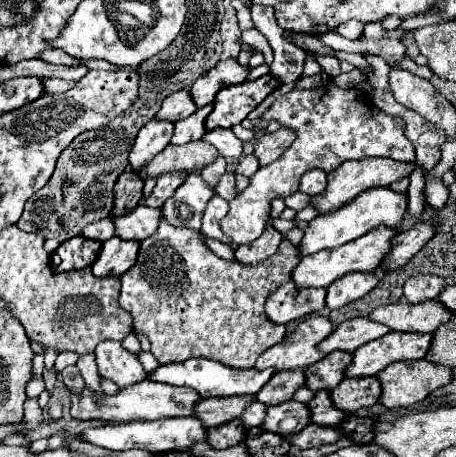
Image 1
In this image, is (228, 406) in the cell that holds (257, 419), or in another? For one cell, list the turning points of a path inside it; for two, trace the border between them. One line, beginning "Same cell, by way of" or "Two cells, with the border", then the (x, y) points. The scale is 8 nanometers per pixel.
Two cells, with the border (239, 420), (239, 418), (243, 416), (243, 414), (246, 412), (247, 408), (249, 408), (251, 404), (255, 404), (255, 402), (257, 401)

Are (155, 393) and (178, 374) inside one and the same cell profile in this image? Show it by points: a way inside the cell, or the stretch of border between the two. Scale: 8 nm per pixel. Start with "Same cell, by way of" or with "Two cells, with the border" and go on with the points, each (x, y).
Two cells, with the border (148, 378), (150, 378), (152, 381), (160, 382), (161, 384), (173, 385), (178, 387), (191, 387), (192, 389), (198, 391), (198, 393), (204, 399)

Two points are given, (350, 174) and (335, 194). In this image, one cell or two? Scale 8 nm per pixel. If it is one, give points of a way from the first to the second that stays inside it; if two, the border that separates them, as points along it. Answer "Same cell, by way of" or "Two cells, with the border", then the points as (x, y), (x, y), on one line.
Same cell, by way of (341, 184)

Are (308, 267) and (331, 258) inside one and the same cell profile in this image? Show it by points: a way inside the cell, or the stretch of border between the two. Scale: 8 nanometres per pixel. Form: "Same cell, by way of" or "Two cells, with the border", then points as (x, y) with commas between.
Same cell, by way of (323, 267)

